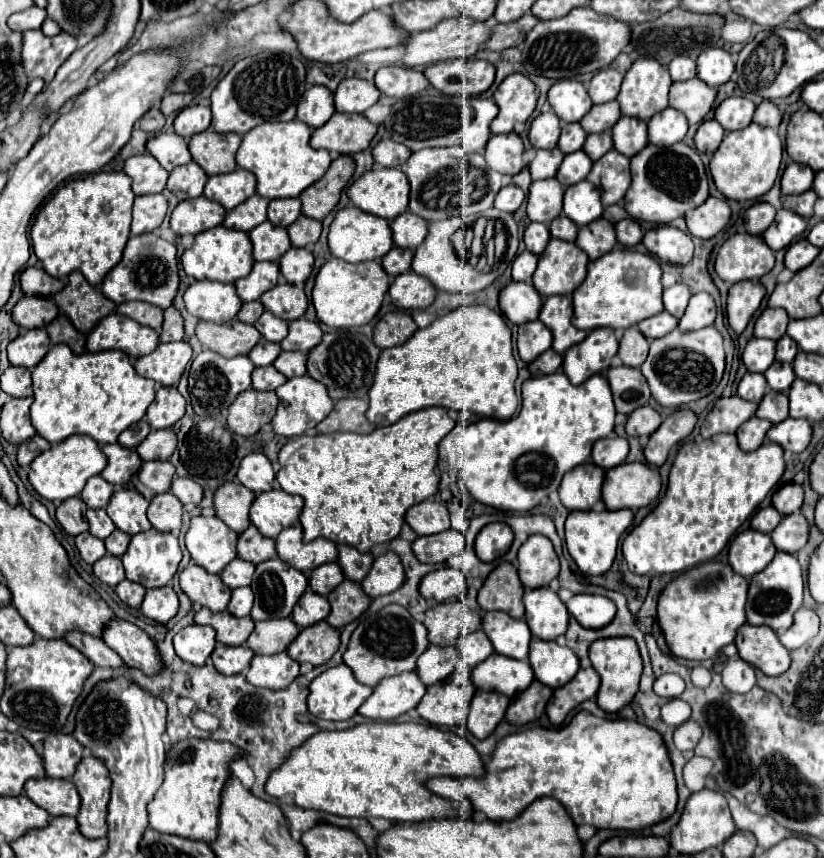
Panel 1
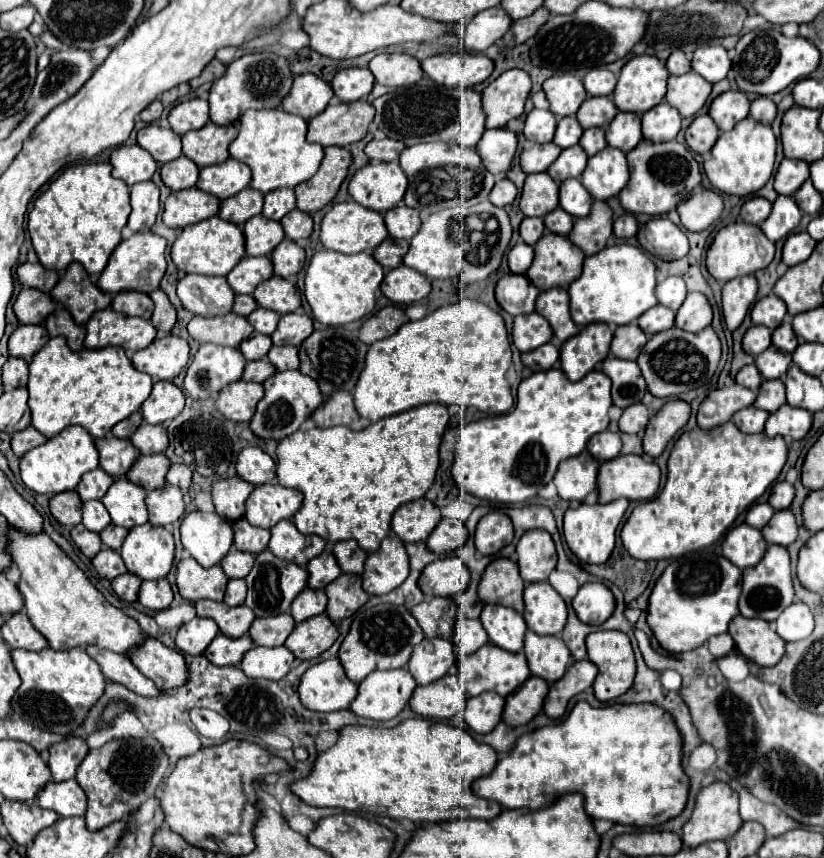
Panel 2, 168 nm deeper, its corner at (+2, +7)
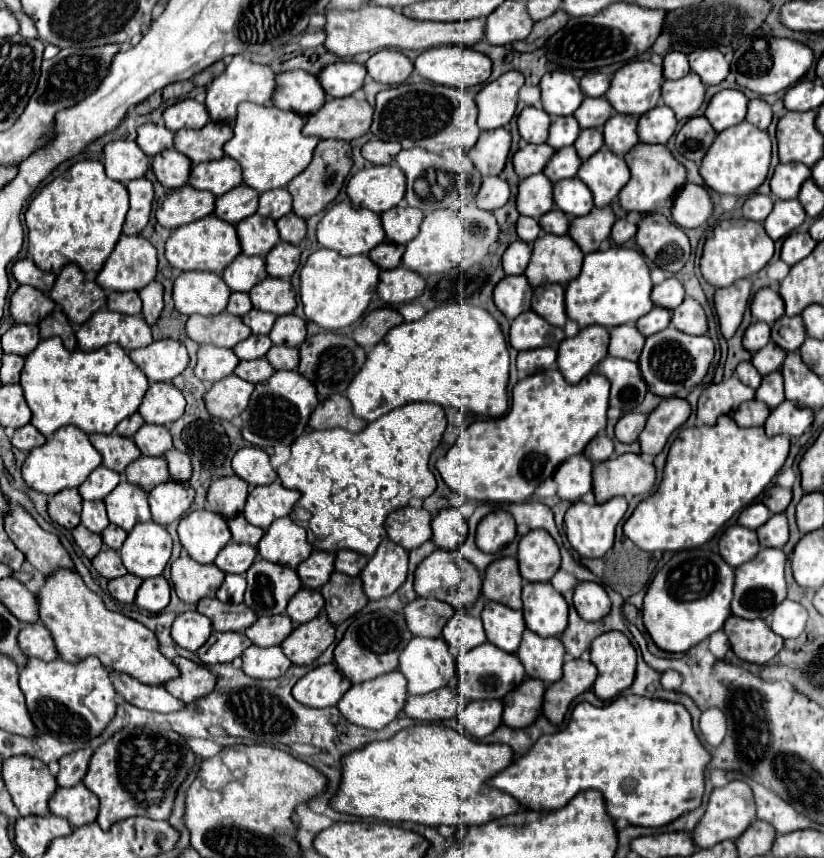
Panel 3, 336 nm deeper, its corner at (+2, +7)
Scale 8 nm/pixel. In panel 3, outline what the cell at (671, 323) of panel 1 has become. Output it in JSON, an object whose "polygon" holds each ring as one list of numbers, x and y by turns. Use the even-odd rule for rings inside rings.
{"polygon":[[654,307,650,313,646,313,644,317,640,317,636,321,636,327,644,337,650,337,670,325,670,315,672,315,672,311,668,311,664,307]]}

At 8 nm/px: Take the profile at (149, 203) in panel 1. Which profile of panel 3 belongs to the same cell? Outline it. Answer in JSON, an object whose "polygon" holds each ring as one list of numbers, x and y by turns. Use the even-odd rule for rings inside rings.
{"polygon":[[146,177,130,181,126,185,126,189,128,189,128,195,130,195,130,211,126,215,122,231,126,235,138,235,150,219,154,189,152,189,152,183]]}

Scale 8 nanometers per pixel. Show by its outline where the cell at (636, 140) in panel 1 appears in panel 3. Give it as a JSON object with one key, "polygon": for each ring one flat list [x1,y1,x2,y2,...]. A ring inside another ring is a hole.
{"polygon":[[614,113,604,125,604,145,620,157,626,155,628,149,632,149,638,143,636,125,638,125,636,117]]}

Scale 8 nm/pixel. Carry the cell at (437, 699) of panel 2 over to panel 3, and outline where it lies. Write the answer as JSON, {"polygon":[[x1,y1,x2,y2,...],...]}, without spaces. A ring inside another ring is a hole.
{"polygon":[[442,687,442,689,436,689,436,691,430,691,426,695,410,695,406,699,406,705,404,705,404,713,406,717,414,719,414,721,444,721,444,719,460,719,464,707,466,707,468,701,464,701,462,695,458,695,454,689,450,687]]}

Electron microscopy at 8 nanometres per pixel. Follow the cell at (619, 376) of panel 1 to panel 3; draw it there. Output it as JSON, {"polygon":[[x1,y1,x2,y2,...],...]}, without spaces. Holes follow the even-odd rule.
{"polygon":[[606,357,598,365,598,373,612,383,610,407,618,407,624,413,628,413,644,401,648,387,640,377,638,363,618,357]]}

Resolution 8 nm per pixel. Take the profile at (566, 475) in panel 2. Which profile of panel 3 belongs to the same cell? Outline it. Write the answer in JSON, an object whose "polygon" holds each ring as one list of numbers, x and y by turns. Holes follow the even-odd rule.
{"polygon":[[584,455,570,457,558,467,554,481,558,485,558,497,574,503,592,489,592,463]]}

